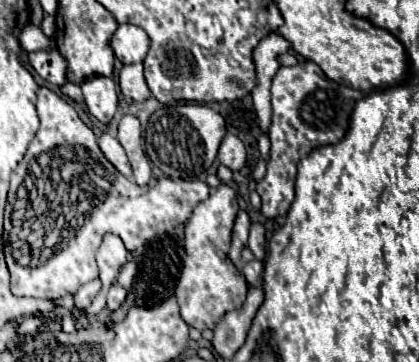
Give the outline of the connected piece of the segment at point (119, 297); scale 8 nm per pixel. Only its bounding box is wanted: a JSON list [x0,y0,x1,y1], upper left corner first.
[108,286,126,310]

